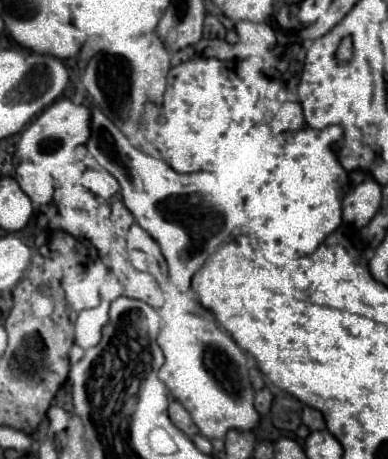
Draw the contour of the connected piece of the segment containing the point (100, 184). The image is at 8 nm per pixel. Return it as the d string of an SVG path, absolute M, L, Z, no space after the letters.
M86 167L82 173L82 179L80 179L80 185L86 191L90 191L94 197L104 199L104 201L118 195L118 191L120 191L118 181L108 171L98 169L98 167Z

